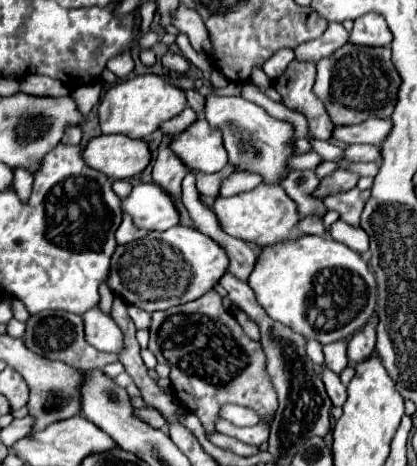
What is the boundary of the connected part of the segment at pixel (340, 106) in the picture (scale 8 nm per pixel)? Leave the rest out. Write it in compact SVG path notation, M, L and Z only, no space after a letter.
M346 43L330 57L318 61L314 93L324 103L334 125L362 123L370 117L388 119L394 111L400 75L390 59L390 47L358 47Z

